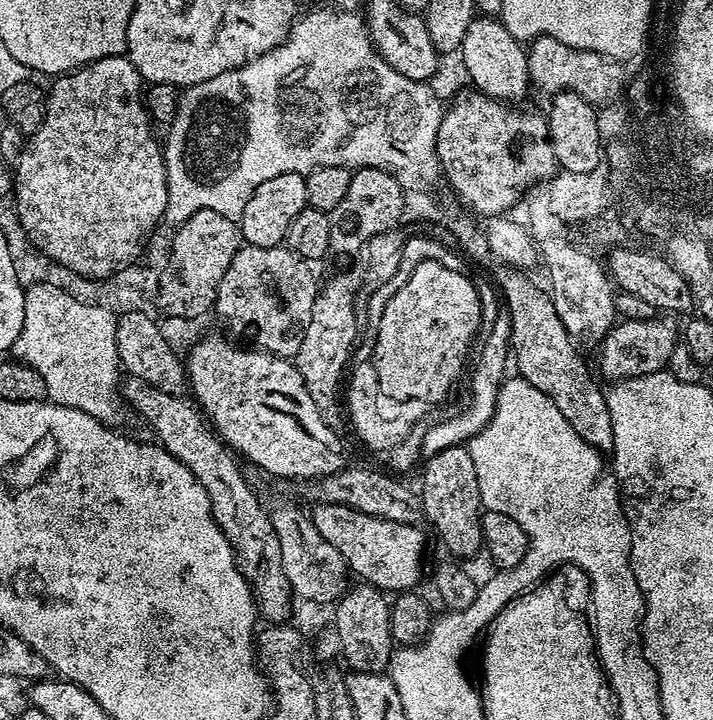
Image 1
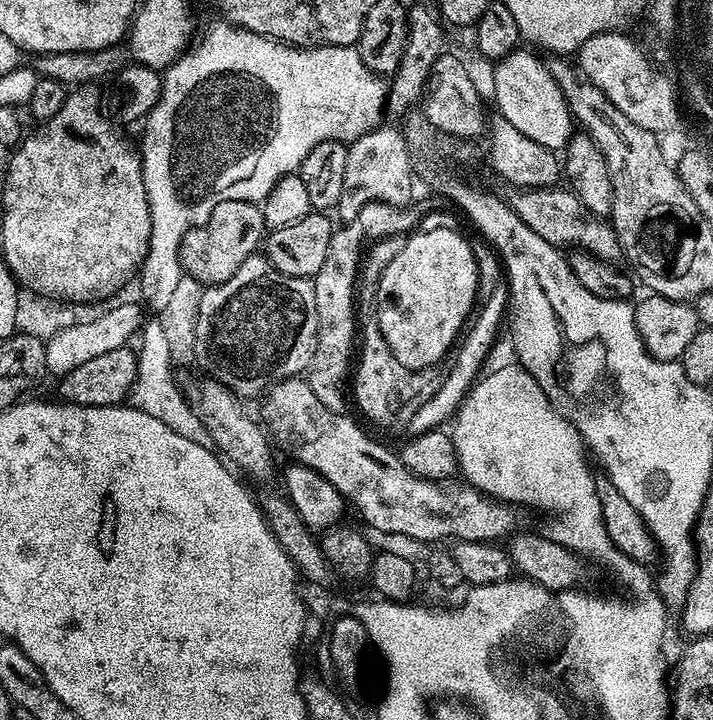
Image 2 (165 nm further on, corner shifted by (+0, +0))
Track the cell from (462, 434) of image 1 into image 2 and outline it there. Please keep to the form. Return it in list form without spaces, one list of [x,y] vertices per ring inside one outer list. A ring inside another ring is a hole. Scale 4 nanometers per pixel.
[[[500,280],[490,292],[484,306],[477,311],[475,318],[473,319],[473,326],[467,329],[461,344],[459,345],[457,360],[450,372],[446,382],[440,388],[440,391],[436,393],[421,410],[414,415],[412,423],[408,425],[407,431],[411,435],[420,435],[422,433],[433,431],[438,427],[441,427],[447,419],[448,421],[459,411],[459,407],[463,404],[465,397],[472,390],[473,386],[481,370],[483,369],[484,360],[486,354],[489,353],[490,346],[496,341],[496,337],[500,334],[500,324],[502,318],[506,316],[508,307],[510,304],[510,293],[507,283]]]

